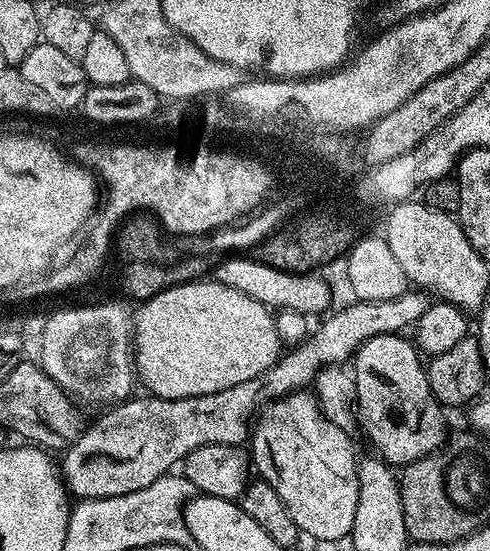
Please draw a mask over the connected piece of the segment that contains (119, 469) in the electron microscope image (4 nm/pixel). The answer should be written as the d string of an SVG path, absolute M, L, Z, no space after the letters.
M407 291L396 299L355 300L353 304L344 306L339 313L331 312L325 318L327 321L318 330L315 328L305 340L296 346L287 348L279 356L277 363L268 367L268 371L256 375L256 379L248 379L248 383L236 383L236 387L228 387L224 391L216 391L212 395L172 399L171 401L153 395L135 396L133 399L127 399L107 408L103 412L106 414L91 429L90 426L83 428L82 434L65 446L66 454L63 455L62 461L60 457L60 472L62 480L66 482L67 490L73 496L75 493L75 498L78 499L128 495L132 491L140 491L144 487L156 483L156 479L167 476L173 470L170 468L173 465L175 468L189 453L196 451L196 447L201 445L242 445L251 436L252 422L262 406L269 401L275 401L278 397L287 397L290 393L305 390L318 376L320 370L325 369L328 365L342 365L349 362L368 339L389 333L401 334L417 325L420 315L424 315L426 310L428 297L422 291Z

